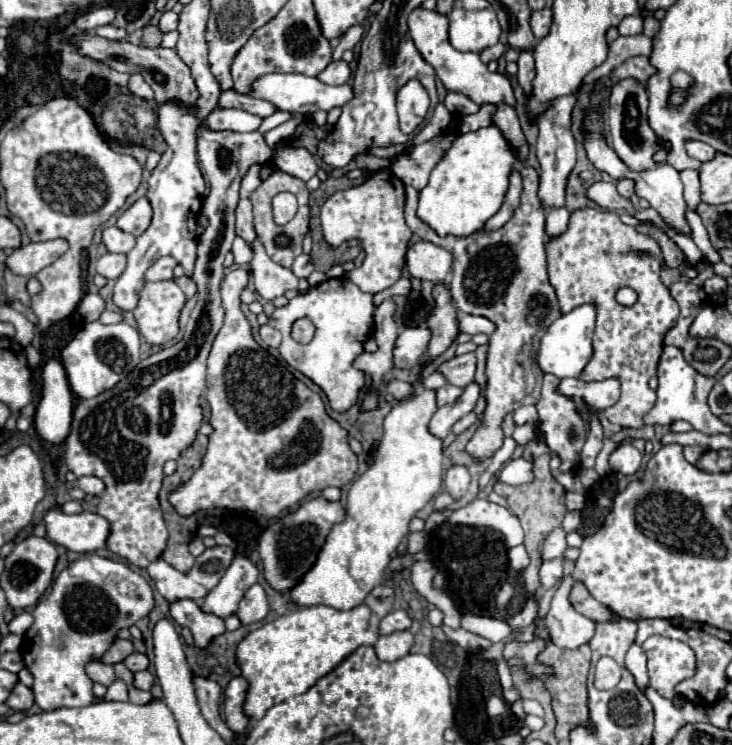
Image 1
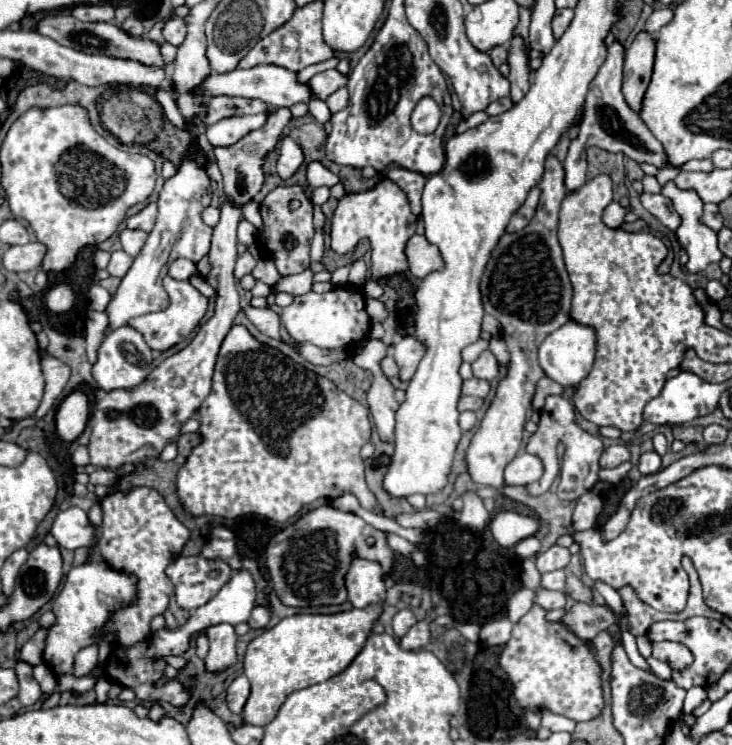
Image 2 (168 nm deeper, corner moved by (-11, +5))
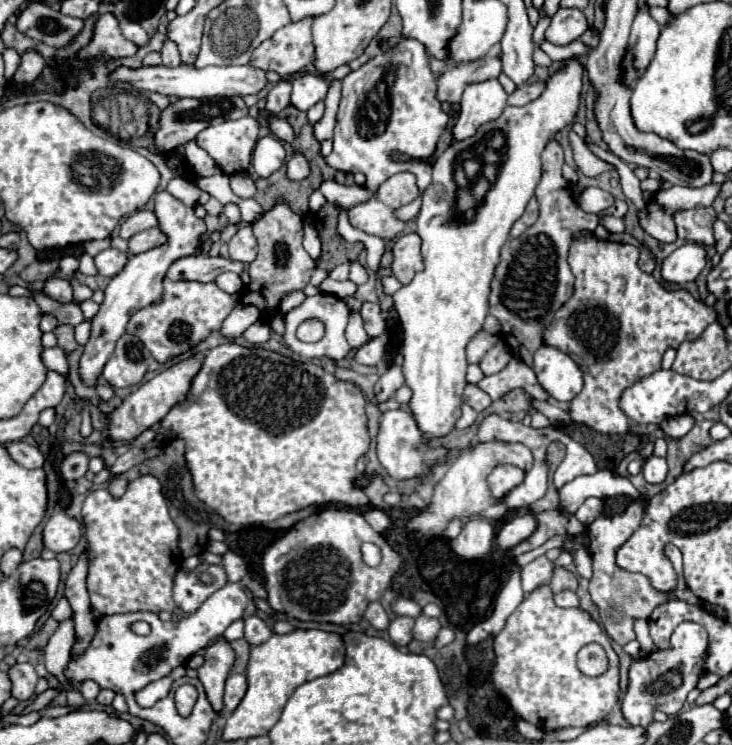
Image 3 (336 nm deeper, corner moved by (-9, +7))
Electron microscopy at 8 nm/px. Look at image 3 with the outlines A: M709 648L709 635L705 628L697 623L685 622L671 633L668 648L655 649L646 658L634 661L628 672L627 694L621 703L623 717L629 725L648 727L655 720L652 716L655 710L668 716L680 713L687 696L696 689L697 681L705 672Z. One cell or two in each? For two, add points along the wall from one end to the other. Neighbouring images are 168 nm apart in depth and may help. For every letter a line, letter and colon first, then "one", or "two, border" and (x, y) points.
A: one

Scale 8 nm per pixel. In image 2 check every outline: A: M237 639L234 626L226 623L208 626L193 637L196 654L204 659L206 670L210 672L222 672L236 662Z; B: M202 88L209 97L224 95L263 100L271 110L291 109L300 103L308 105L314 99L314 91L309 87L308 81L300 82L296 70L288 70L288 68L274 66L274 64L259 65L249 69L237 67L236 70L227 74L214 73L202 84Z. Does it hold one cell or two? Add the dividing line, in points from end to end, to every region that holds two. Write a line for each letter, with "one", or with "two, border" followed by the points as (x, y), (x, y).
A: two, border (204, 632), (209, 644), (204, 658)
B: one

